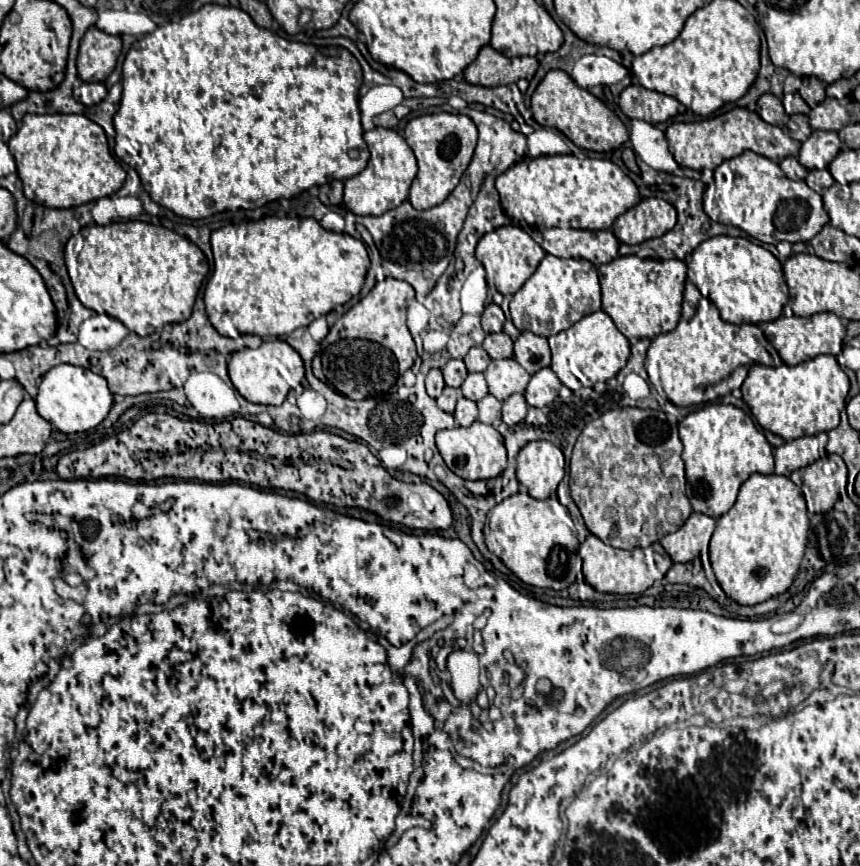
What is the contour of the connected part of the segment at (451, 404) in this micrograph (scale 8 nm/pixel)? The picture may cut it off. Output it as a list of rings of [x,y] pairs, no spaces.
[[[445,387],[443,393],[437,397],[437,405],[441,407],[445,413],[453,413],[455,411],[457,397],[461,395],[459,389],[453,389],[453,387]]]

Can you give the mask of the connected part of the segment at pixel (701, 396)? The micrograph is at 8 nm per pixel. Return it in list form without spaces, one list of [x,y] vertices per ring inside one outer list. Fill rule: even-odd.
[[[701,297],[697,303],[697,311],[689,323],[681,321],[673,331],[657,335],[651,341],[645,363],[649,363],[651,375],[653,373],[661,375],[661,385],[671,403],[679,407],[709,403],[717,397],[731,393],[733,389],[739,389],[751,365],[757,365],[757,363],[761,365],[774,363],[776,367],[787,365],[783,363],[783,359],[777,353],[777,347],[769,343],[769,339],[765,337],[759,325],[761,323],[757,325],[725,323],[719,317],[719,311],[715,309],[715,305],[709,299]]]

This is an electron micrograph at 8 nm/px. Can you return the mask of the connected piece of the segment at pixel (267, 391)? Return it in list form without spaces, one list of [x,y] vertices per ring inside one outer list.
[[[263,341],[257,349],[241,349],[235,351],[228,362],[228,374],[239,391],[239,395],[251,403],[261,405],[281,405],[291,389],[301,385],[305,377],[303,359],[299,353],[285,341]]]

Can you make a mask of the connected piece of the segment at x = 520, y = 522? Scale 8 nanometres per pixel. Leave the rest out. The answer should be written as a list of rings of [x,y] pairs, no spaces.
[[[525,491],[507,497],[503,505],[495,505],[495,509],[487,513],[485,545],[527,585],[563,591],[577,579],[577,531],[567,507],[563,507],[557,497],[537,501]]]

